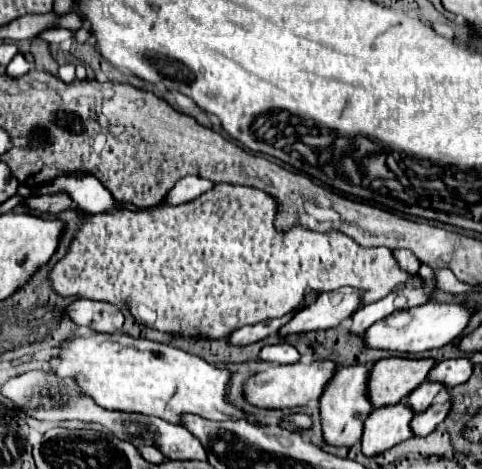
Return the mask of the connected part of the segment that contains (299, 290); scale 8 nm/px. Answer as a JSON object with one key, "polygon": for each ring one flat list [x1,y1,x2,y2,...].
{"polygon":[[215,184,199,198,179,206,155,206,143,212,121,208,87,216,67,256,51,270,51,284,57,294,79,294,111,304,127,300,131,314,145,326,171,334,203,334,207,338,225,338,241,326,293,312,303,302,305,288,329,292,341,286,355,286,365,290,363,304,369,304,381,300,399,284,417,286,417,282,421,282,417,276,405,274,397,266,389,248,363,248,345,234,317,234,301,226,285,234,277,232,273,198,263,190,231,184]]}

